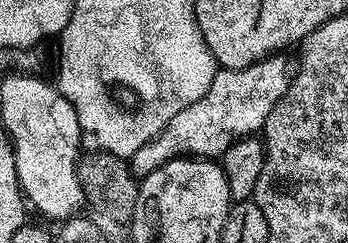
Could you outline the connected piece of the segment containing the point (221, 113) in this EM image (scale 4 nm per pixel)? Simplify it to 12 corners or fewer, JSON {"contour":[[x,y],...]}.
{"contour":[[272,54],[216,69],[201,100],[129,159],[137,176],[184,156],[218,159],[262,131],[291,87]]}

